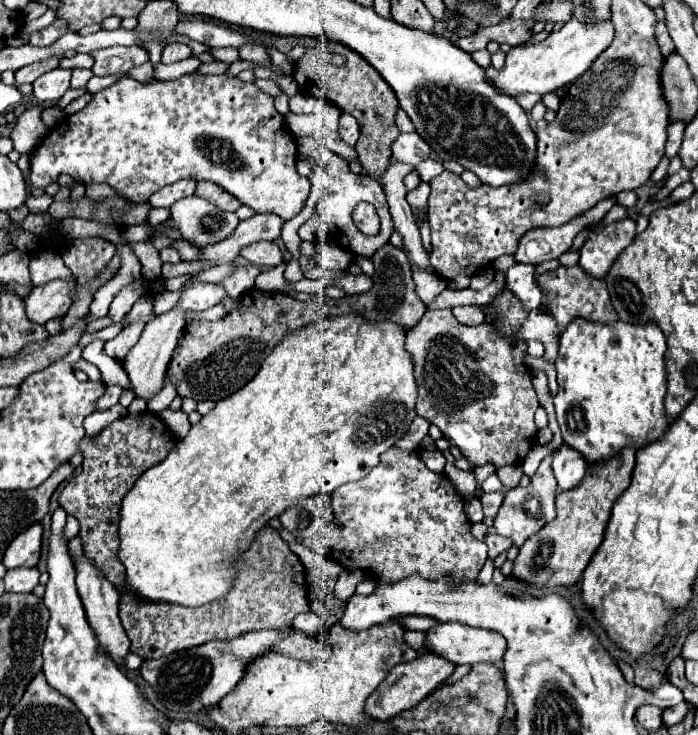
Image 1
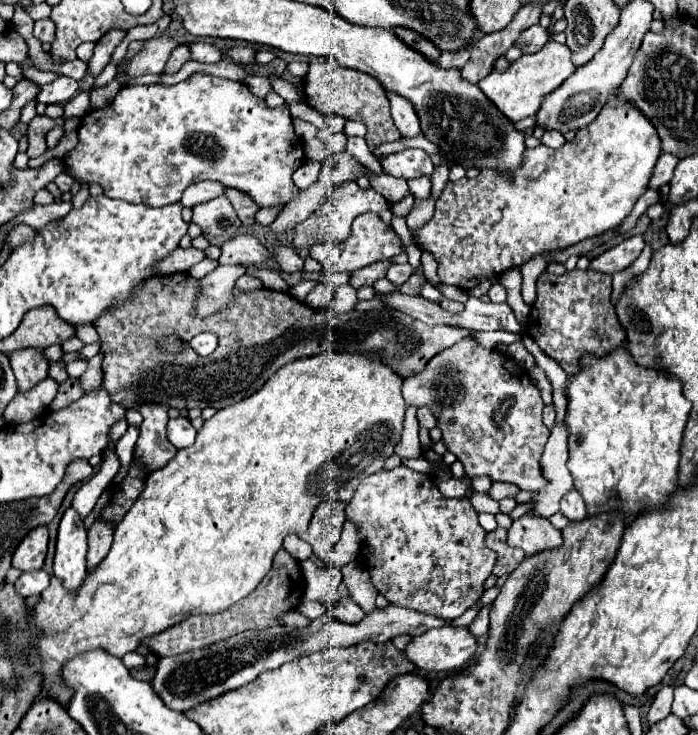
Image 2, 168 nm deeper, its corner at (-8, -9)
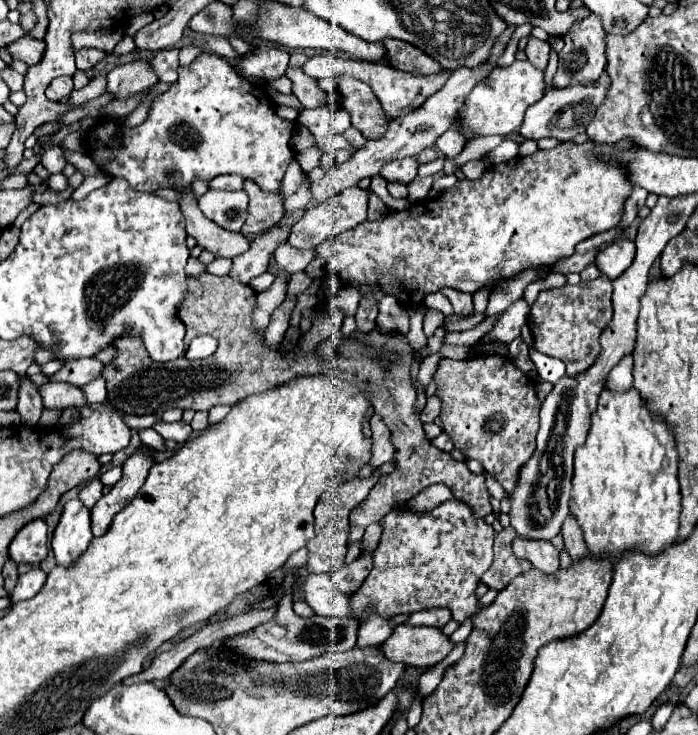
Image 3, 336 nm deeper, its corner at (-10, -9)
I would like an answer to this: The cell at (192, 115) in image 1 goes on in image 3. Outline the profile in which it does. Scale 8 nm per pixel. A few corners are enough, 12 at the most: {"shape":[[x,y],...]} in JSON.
{"shape":[[215,54],[135,128],[99,170],[155,194],[237,174],[277,192],[295,122]]}

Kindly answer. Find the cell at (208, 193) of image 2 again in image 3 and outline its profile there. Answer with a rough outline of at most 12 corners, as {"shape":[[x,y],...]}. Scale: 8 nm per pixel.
{"shape":[[217,176],[209,182],[215,190],[241,190],[241,176]]}

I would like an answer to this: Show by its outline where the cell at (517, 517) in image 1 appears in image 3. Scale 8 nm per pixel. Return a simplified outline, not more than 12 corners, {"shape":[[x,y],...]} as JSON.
{"shape":[[513,540],[517,558],[543,572],[559,570],[559,550],[549,540]]}

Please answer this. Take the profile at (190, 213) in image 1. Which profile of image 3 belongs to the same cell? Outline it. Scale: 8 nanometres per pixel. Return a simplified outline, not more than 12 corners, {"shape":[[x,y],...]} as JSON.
{"shape":[[207,190],[199,208],[217,226],[239,232],[247,218],[243,190]]}

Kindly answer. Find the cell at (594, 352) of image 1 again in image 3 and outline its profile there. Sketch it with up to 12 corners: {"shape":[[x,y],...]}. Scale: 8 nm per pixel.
{"shape":[[603,388],[575,452],[589,552],[677,540],[675,428]]}

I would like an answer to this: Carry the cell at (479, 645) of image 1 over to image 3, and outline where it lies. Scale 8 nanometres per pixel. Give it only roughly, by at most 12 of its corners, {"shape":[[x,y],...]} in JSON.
{"shape":[[395,626],[391,662],[431,668],[455,648],[439,628]]}

